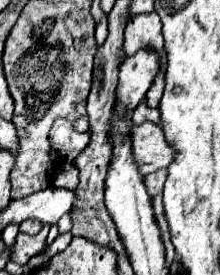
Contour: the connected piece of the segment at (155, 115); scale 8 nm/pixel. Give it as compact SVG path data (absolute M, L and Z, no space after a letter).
M139 103L137 109L131 113L131 121L133 125L139 125L139 123L145 123L145 121L153 121L153 123L159 123L159 109L151 109L147 107L147 103Z

